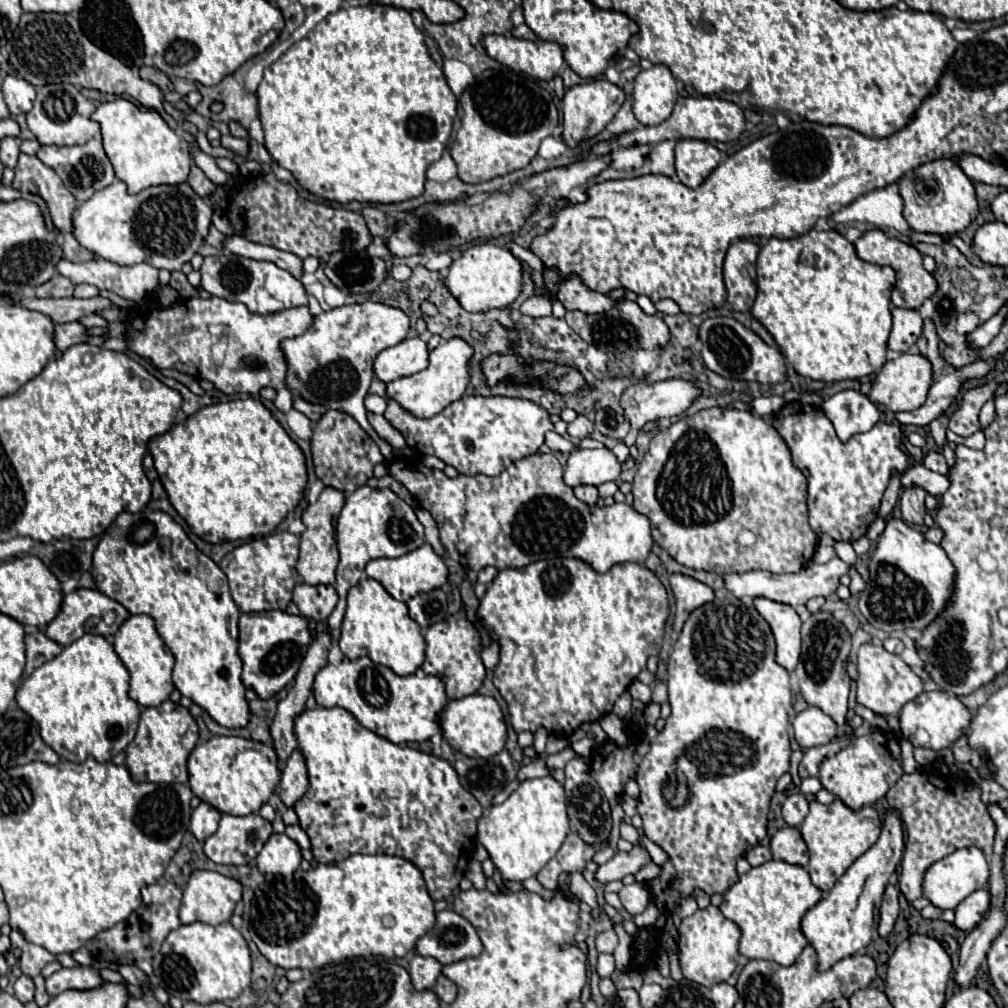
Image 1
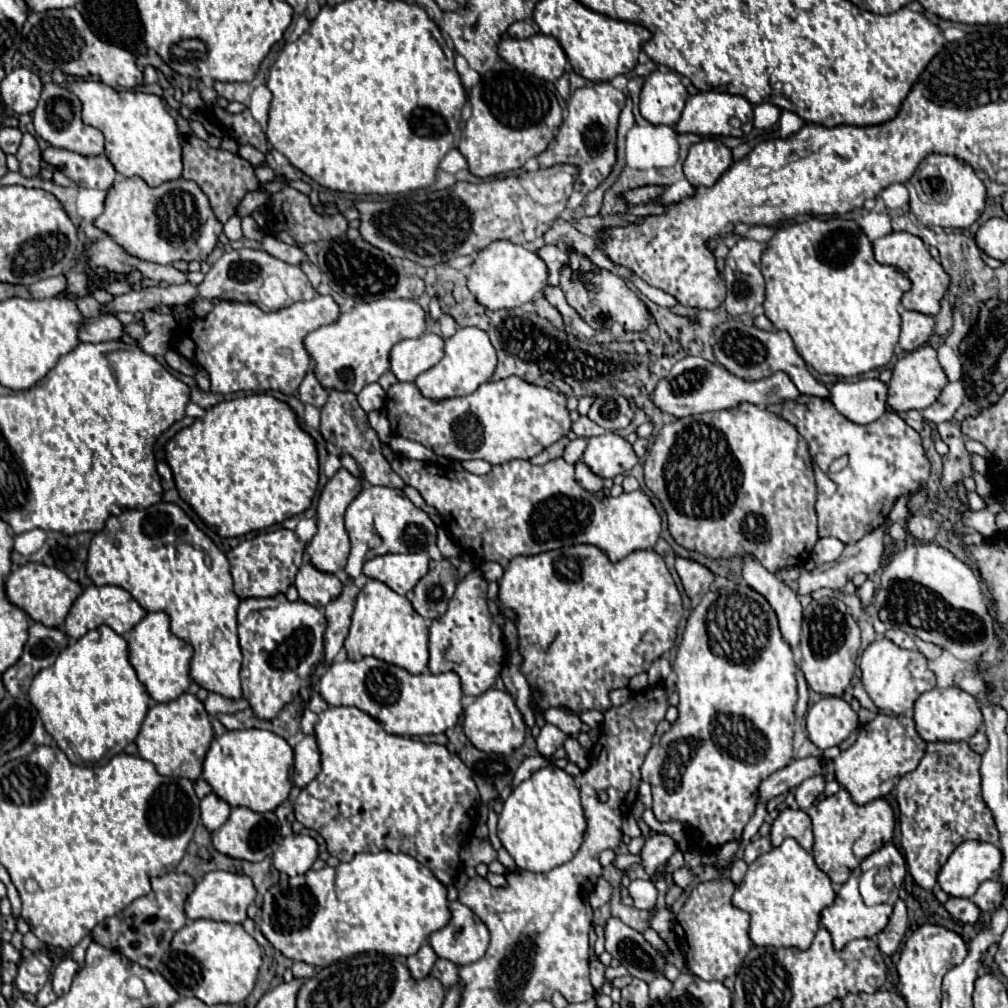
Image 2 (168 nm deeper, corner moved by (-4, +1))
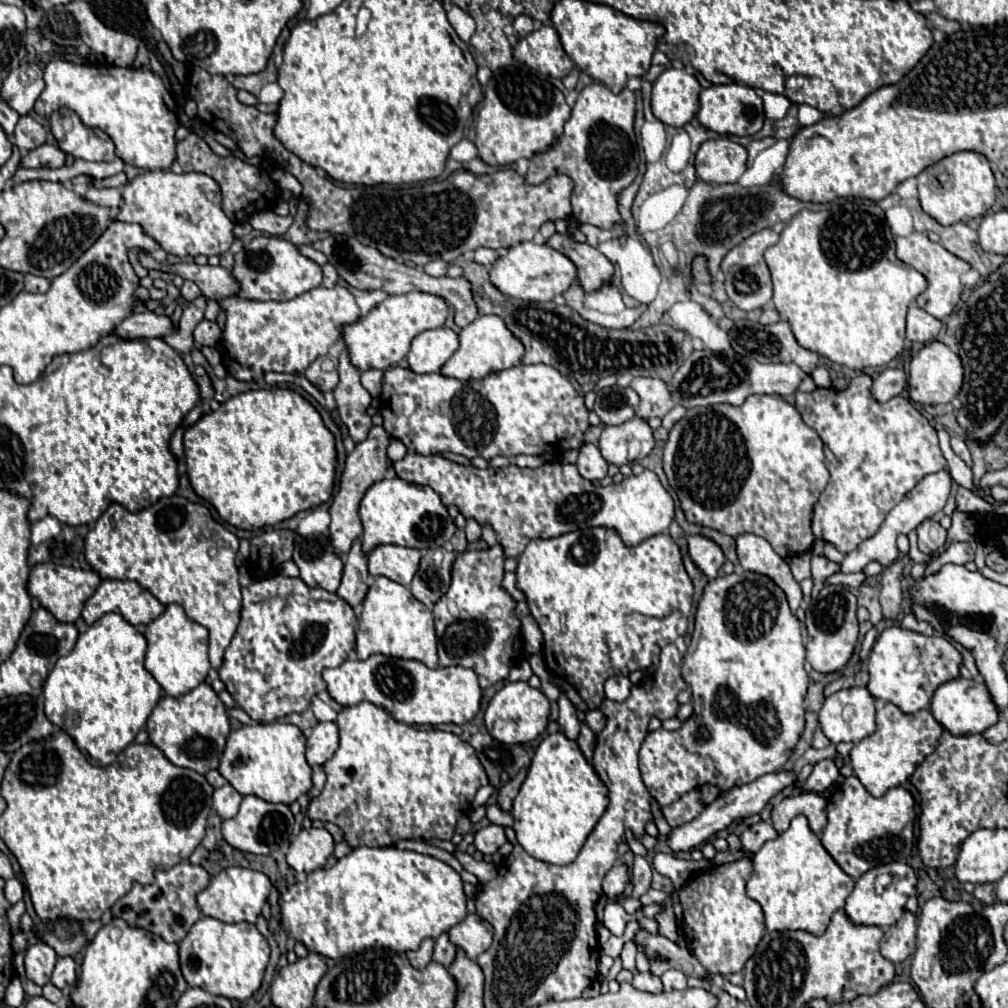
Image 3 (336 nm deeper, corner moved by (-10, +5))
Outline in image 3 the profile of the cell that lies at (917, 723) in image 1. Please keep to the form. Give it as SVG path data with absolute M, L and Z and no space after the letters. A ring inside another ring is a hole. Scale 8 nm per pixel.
M957 677L955 681L947 681L939 685L939 689L935 689L933 699L931 699L931 713L943 729L947 729L949 733L955 733L957 737L983 733L985 729L989 729L991 725L999 721L999 711L995 709L985 683L963 679L963 677Z

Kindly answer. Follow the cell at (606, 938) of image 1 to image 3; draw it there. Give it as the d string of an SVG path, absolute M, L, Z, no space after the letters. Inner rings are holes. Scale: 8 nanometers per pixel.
M639 929L633 937L635 945L645 947L647 961L651 965L651 973L661 977L669 969L679 969L687 977L705 977L707 971L701 967L701 963L695 959L695 955L689 949L679 947L677 943L669 941L663 935L653 935L645 929Z

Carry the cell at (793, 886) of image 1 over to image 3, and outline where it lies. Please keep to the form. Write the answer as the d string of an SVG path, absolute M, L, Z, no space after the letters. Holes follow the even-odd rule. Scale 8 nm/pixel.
M795 817L785 833L777 839L767 841L763 849L753 855L753 873L747 881L747 895L755 899L765 913L767 931L797 931L803 929L811 935L823 935L827 923L835 911L845 905L847 895L851 893L855 881L831 859L831 855L821 845L819 837L809 829L805 817Z

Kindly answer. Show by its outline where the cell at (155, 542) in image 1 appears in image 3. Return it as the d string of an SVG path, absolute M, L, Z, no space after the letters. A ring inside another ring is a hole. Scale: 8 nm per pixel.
M179 495L163 497L137 513L111 503L85 537L85 559L101 579L137 581L163 605L181 605L191 621L209 631L209 661L215 671L223 665L225 649L231 645L239 625L237 549L239 539L223 529L207 507Z

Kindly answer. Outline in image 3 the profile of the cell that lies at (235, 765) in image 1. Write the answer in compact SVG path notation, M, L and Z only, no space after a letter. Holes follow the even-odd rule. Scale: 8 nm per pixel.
M259 723L259 725L243 725L229 733L225 751L219 761L219 773L229 781L229 785L241 795L255 795L263 801L289 805L301 795L308 794L312 788L312 768L305 761L305 737L303 733L289 723Z

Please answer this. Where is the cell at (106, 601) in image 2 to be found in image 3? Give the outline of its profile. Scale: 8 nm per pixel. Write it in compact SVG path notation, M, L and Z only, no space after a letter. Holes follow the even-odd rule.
M105 579L97 591L87 599L81 617L87 625L93 625L105 613L119 613L133 627L147 625L163 613L161 605L147 589L141 589L135 581L111 581Z

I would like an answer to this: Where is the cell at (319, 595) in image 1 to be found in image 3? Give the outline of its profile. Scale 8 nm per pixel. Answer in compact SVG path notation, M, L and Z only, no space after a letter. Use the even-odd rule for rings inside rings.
M327 535L297 537L293 561L299 567L305 585L321 587L329 593L337 591L343 573L343 563L333 553Z

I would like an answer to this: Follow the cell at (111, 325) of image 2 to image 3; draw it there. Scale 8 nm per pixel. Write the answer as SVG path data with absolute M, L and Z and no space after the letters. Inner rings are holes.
M151 311L147 313L133 313L127 319L123 319L115 331L121 339L145 339L145 337L163 337L173 333L171 319L165 315L155 315Z

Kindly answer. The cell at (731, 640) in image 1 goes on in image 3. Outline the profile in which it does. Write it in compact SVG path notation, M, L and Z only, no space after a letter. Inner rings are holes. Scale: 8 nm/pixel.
M745 571L745 575L725 575L725 577L717 577L713 581L707 583L703 597L697 605L697 613L695 613L695 631L691 635L691 643L687 647L687 653L683 657L683 681L687 685L691 685L691 697L693 697L693 715L683 721L681 729L677 731L665 731L659 729L655 733L649 733L647 739L641 745L639 751L639 769L641 769L641 777L643 783L647 785L651 797L657 799L657 803L661 807L675 803L679 797L683 797L683 793L689 793L691 789L701 789L701 787L709 787L715 785L721 795L729 793L735 785L741 783L751 783L757 777L771 773L771 771L779 771L787 759L793 755L797 741L805 729L805 695L807 695L807 685L809 685L809 677L805 673L805 649L803 649L803 637L801 637L801 625L797 621L797 617L789 611L785 593L765 575L757 575L751 571Z

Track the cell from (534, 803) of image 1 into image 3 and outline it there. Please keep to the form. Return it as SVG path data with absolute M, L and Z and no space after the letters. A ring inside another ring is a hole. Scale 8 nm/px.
M553 733L537 747L527 779L513 801L513 831L531 857L551 865L569 865L605 813L607 803L607 787L585 761L579 745L563 733Z

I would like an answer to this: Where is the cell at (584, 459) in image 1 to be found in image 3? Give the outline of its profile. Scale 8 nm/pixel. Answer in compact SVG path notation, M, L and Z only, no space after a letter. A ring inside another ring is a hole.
M633 417L617 427L605 427L599 437L599 451L607 463L621 467L647 457L653 443L653 431L647 421Z

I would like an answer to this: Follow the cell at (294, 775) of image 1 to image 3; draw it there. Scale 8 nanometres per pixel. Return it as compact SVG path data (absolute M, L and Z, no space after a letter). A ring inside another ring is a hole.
M317 723L307 739L307 763L311 767L325 765L339 747L335 723Z

